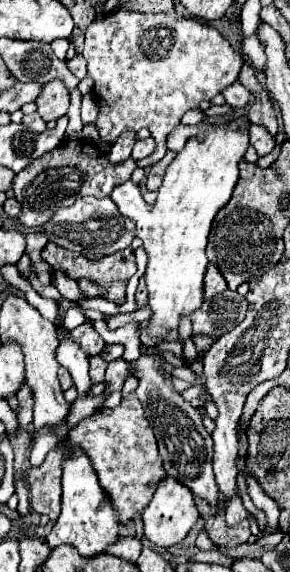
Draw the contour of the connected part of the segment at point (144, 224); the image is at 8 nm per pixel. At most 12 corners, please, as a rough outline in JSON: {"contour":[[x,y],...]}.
{"contour":[[247,129],[199,131],[153,205],[113,189],[137,223],[149,337],[201,307],[211,223],[231,199]]}

